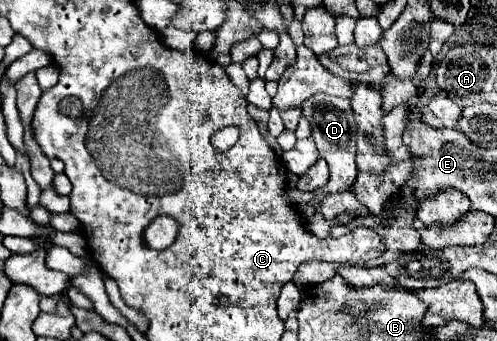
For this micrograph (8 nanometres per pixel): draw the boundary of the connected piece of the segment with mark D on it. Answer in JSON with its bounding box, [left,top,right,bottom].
[293,93,359,205]

